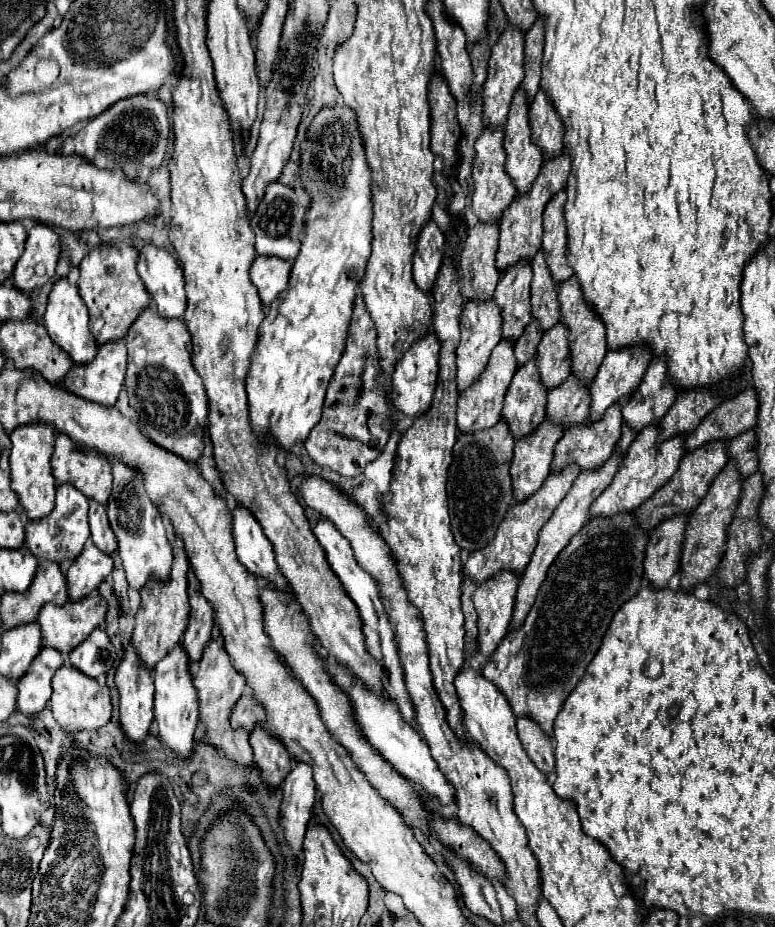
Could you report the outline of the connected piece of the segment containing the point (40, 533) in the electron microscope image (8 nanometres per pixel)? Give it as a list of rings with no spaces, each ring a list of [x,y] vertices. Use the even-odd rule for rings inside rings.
[[[59,485],[55,509],[47,517],[27,523],[27,527],[25,527],[25,547],[37,559],[51,559],[51,561],[57,561],[57,563],[75,561],[75,557],[83,551],[83,547],[89,539],[87,511],[89,511],[89,501],[87,501],[87,497],[83,497],[83,493],[79,493],[73,485]]]

